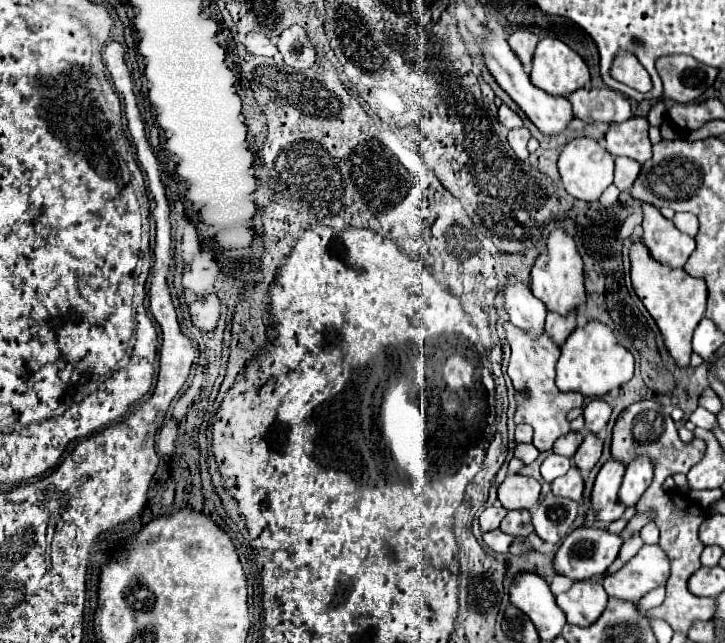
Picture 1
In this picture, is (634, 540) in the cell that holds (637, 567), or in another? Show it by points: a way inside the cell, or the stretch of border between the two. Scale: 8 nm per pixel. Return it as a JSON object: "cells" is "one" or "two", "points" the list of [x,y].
{"cells":"two","points":[[602,580],[607,575],[613,575],[625,563],[631,561],[644,544]]}

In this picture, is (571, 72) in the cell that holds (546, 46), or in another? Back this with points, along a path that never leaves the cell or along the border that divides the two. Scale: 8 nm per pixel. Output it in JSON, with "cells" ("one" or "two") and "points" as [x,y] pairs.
{"cells":"one","points":[[567,80],[572,73]]}

